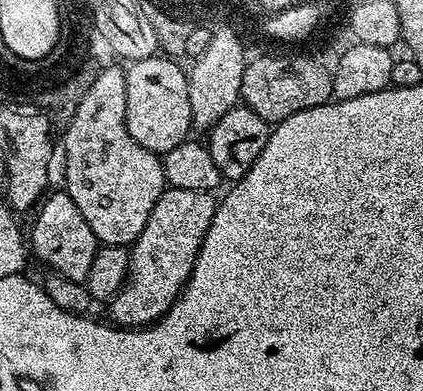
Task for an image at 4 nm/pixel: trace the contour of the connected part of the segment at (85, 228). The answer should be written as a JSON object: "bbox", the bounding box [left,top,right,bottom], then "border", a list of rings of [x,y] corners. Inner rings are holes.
{"bbox":[30,192,98,284],"border":[[[67,192],[59,193],[49,193],[39,203],[32,222],[32,236],[30,232],[30,250],[33,255],[36,253],[38,261],[49,266],[49,271],[65,274],[70,280],[84,284],[90,276],[90,264],[94,264],[98,243],[94,232],[90,232],[90,224],[86,224],[82,212],[78,212],[78,204],[70,200]]]}

